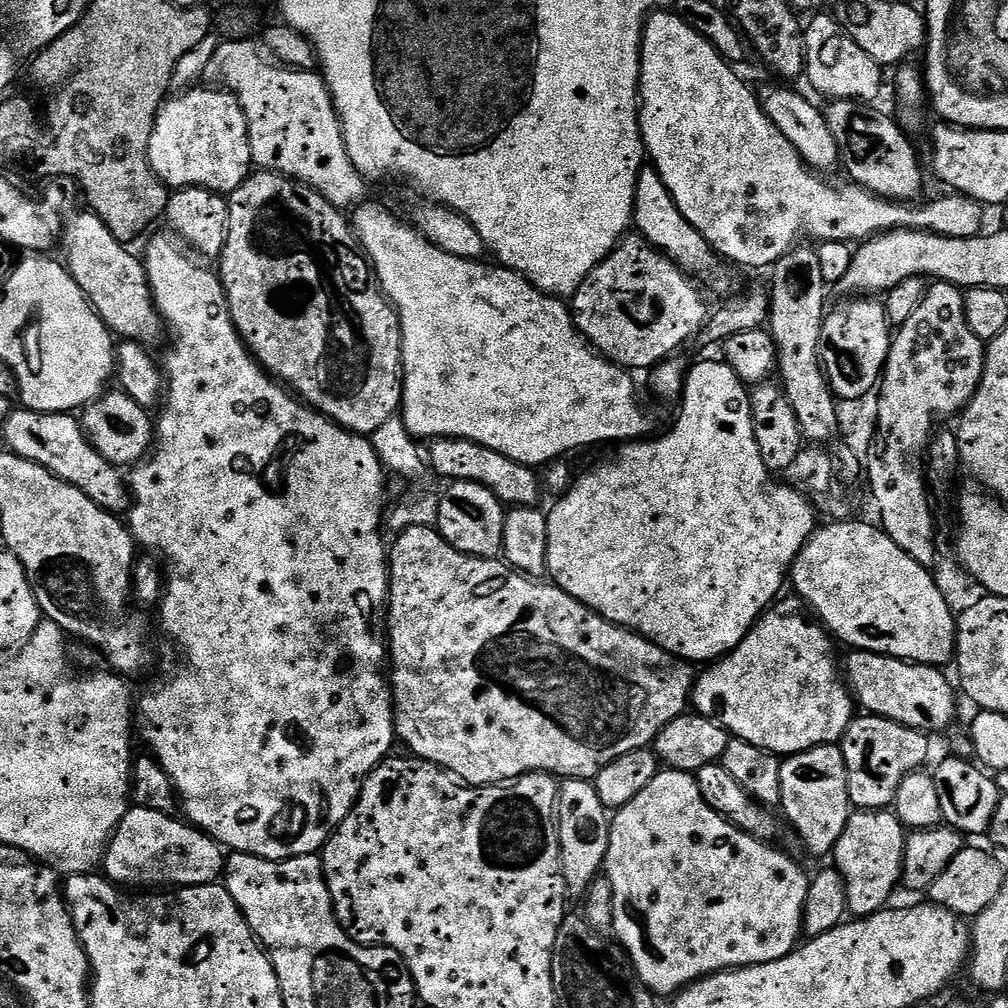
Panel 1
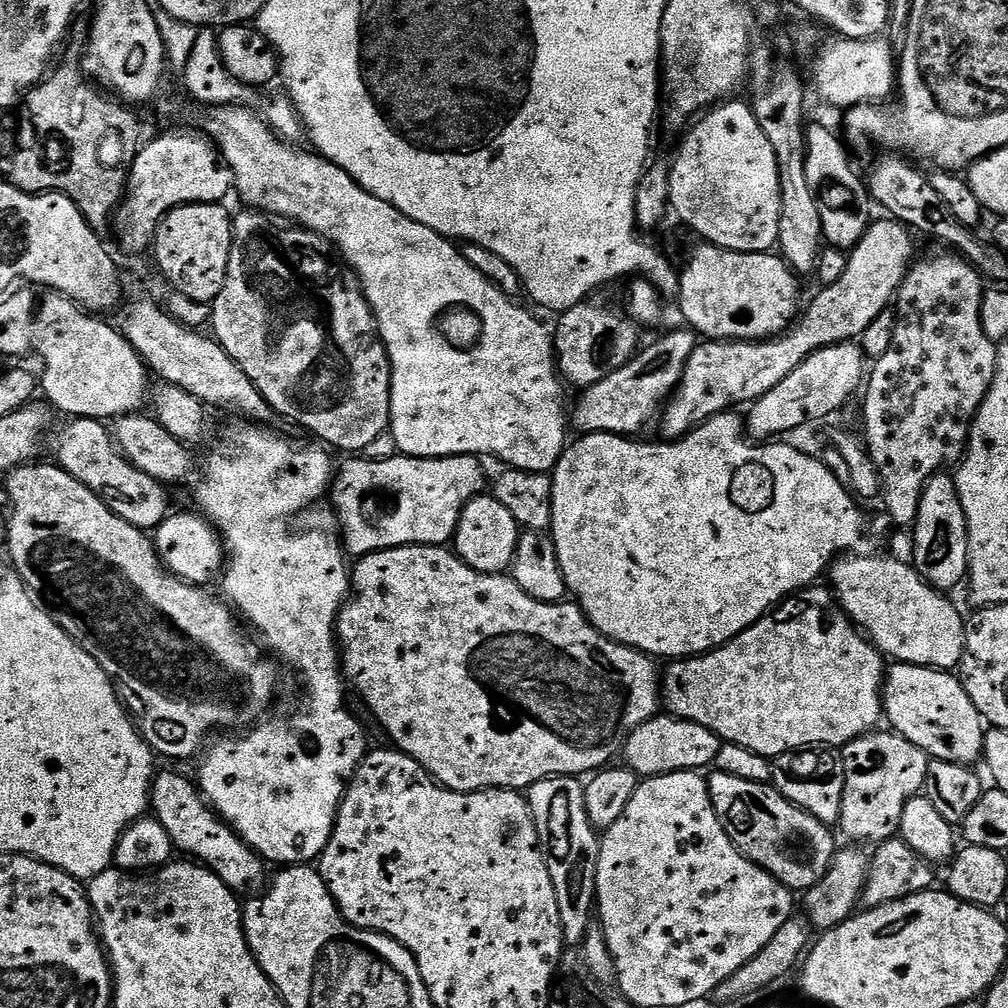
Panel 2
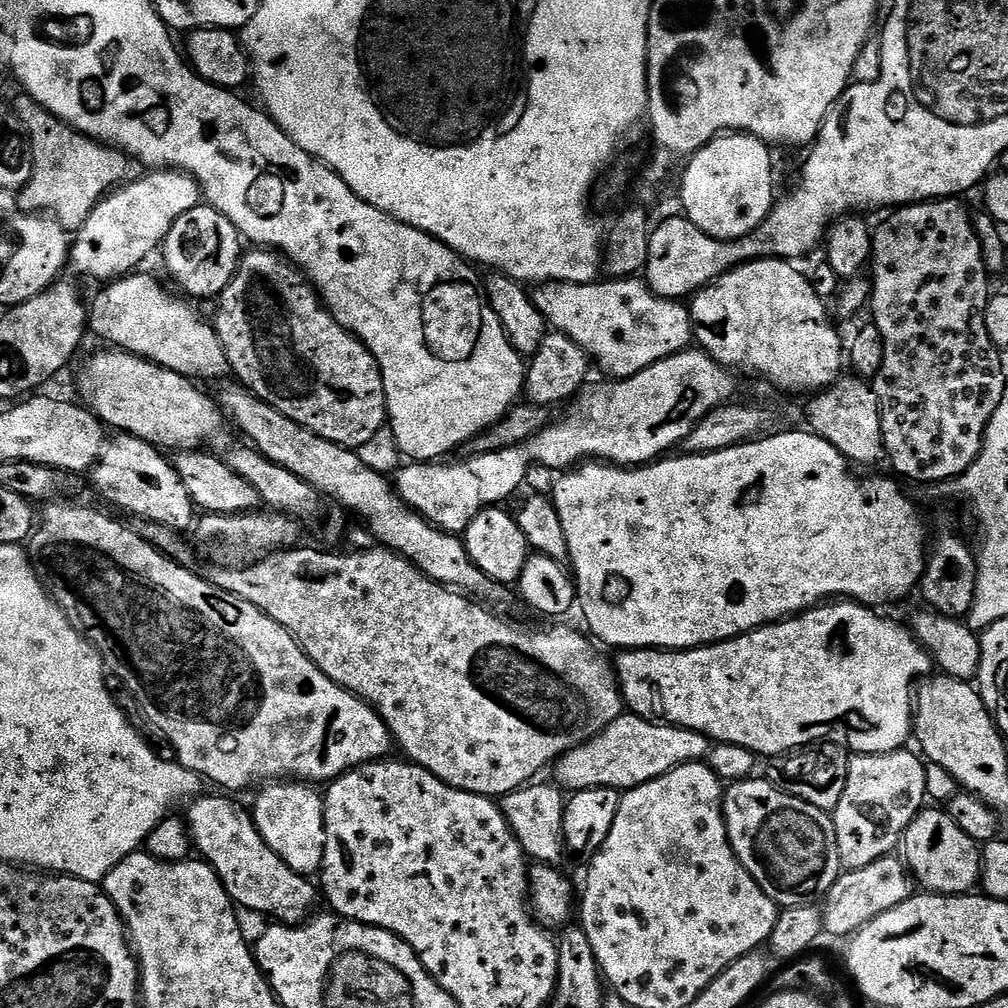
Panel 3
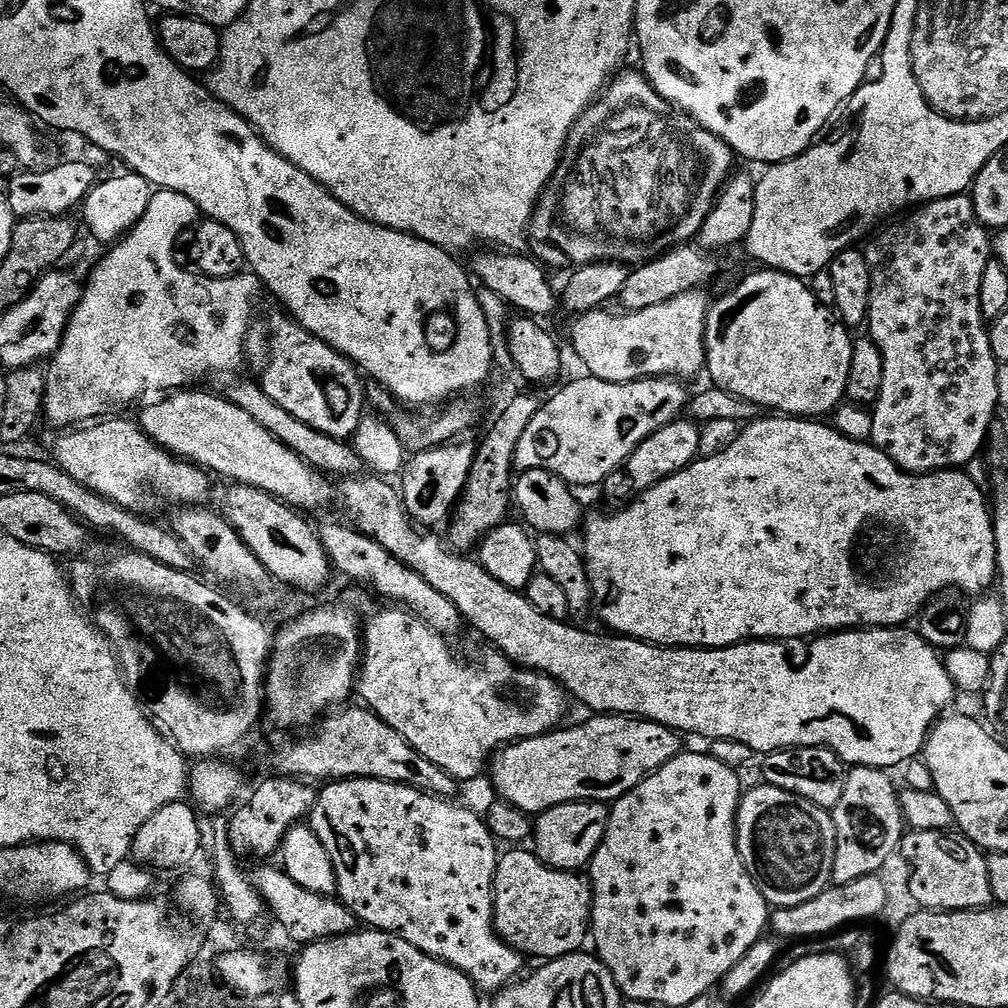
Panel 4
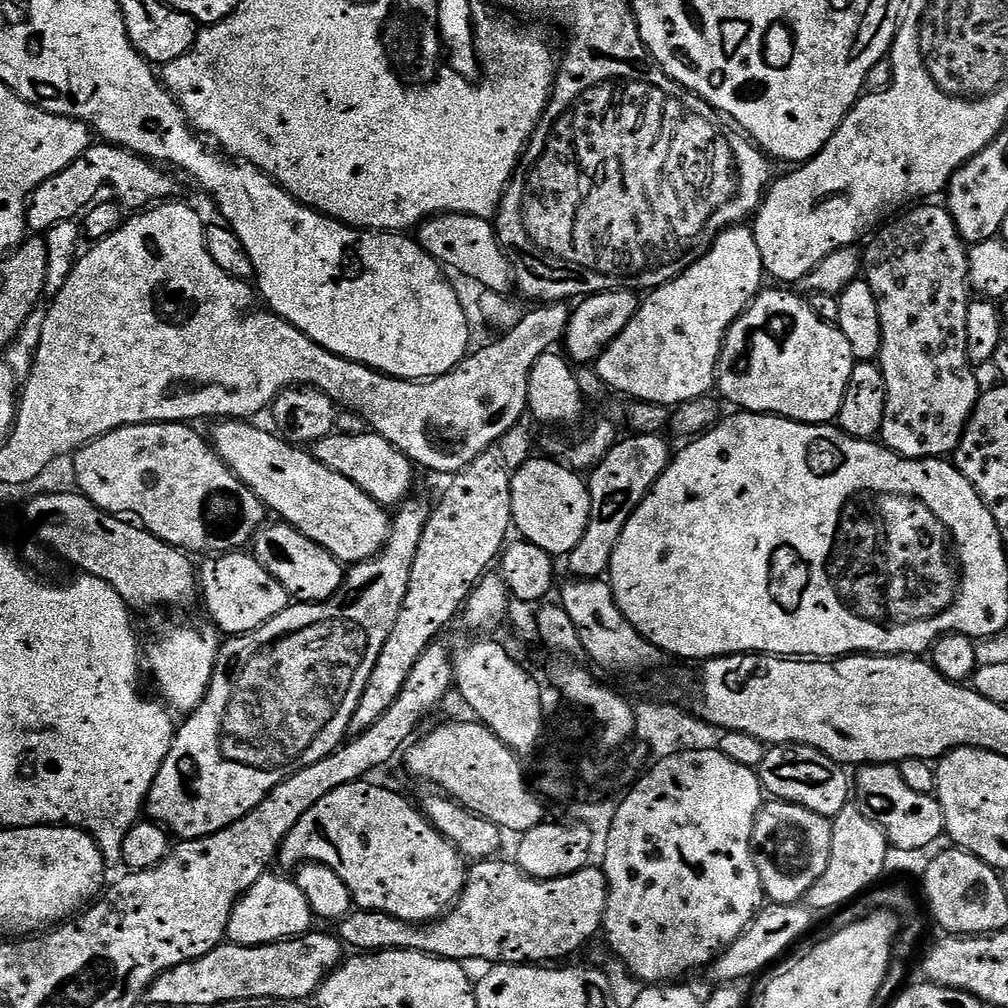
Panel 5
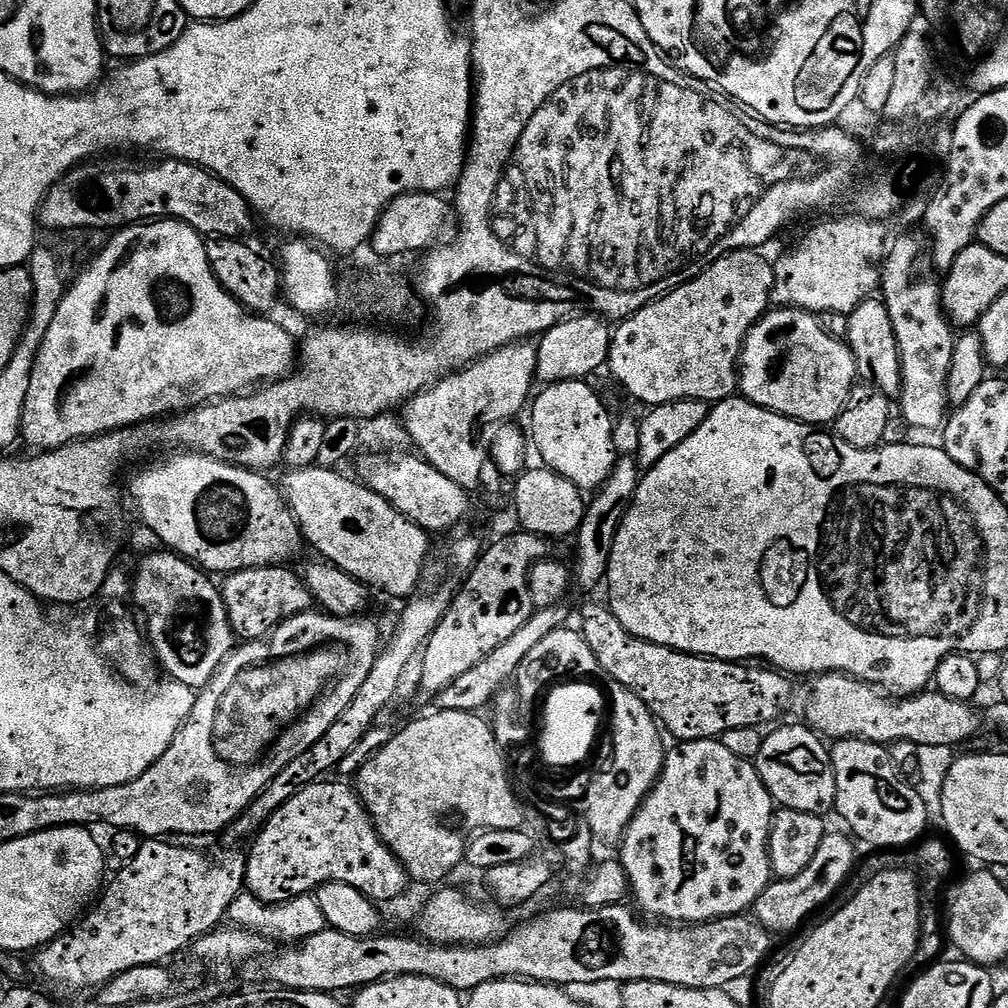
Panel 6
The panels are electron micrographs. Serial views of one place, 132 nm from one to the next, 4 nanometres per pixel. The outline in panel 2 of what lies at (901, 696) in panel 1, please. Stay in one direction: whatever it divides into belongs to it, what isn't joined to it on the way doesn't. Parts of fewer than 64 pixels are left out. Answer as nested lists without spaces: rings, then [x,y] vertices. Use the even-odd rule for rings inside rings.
[[[893,663],[884,678],[882,712],[895,731],[933,760],[972,766],[983,757],[986,721],[951,671]]]

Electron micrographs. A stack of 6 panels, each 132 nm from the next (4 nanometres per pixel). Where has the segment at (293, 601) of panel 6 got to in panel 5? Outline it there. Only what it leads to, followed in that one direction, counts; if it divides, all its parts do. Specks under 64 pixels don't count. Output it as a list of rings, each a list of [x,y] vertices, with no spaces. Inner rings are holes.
[[[247,551],[225,552],[215,558],[208,558],[198,568],[198,585],[202,593],[202,604],[208,607],[211,623],[225,637],[245,636],[247,632],[258,630],[266,622],[273,620],[290,603],[288,591],[266,571],[255,555]]]

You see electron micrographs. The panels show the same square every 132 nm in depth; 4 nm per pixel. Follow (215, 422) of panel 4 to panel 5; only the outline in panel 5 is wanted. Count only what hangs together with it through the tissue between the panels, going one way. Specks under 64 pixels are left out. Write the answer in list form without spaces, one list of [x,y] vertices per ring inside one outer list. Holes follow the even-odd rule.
[[[221,419],[220,424],[210,435],[210,443],[220,455],[225,466],[232,469],[232,473],[238,477],[250,490],[254,490],[257,498],[264,503],[265,509],[277,512],[283,523],[290,524],[306,538],[318,542],[337,560],[345,565],[358,564],[362,560],[370,560],[379,553],[380,549],[388,542],[390,535],[390,516],[381,505],[364,493],[350,478],[342,478],[334,470],[322,466],[311,454],[300,446],[293,446],[287,440],[281,438],[275,431],[267,432],[264,428],[255,428],[255,423],[243,420]]]

